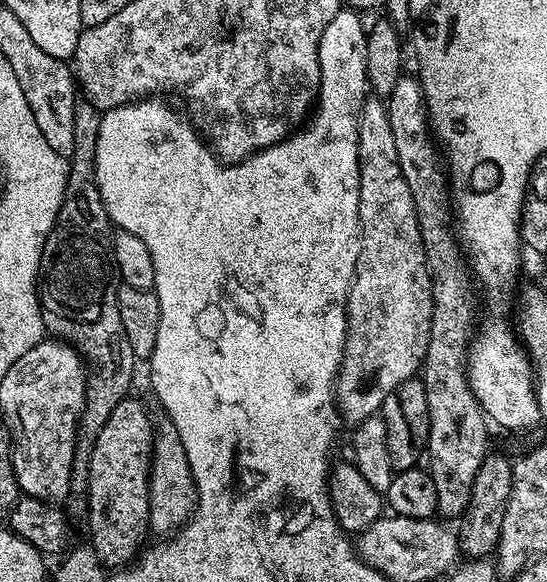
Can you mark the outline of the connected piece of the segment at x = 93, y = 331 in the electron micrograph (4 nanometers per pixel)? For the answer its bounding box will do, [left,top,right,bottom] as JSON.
[37,101,137,521]

